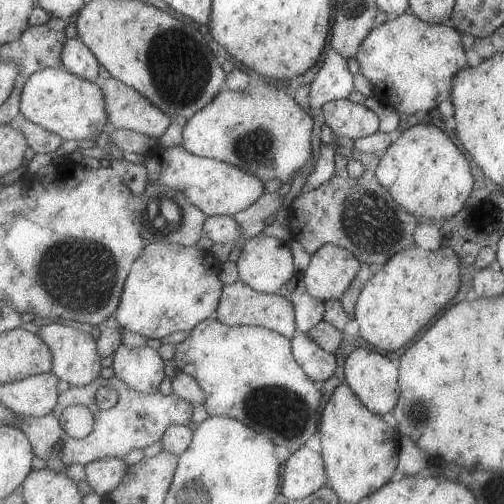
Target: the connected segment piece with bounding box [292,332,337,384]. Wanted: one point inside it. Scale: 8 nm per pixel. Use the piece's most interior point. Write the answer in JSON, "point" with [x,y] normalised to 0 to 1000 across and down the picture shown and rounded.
{"point":[635,724]}

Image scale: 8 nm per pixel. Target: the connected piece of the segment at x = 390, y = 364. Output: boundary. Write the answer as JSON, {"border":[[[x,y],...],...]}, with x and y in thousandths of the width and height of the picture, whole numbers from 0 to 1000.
{"border":[[[706,690],[696,706],[688,706],[683,726],[685,758],[704,776],[704,782],[744,821],[774,829],[776,817],[790,806],[796,786],[792,766],[792,708],[776,710],[770,700],[752,702],[732,690]]]}

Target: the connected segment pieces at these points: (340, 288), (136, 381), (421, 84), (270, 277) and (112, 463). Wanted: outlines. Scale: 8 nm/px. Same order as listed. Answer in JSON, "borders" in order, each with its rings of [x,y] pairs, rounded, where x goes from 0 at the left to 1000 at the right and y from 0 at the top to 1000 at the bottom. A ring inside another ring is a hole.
{"borders":[[[[653,482],[617,506],[615,524],[601,540],[603,554],[617,587],[647,601],[685,583],[718,528],[704,502]]],[[[244,685],[224,706],[230,746],[260,770],[282,780],[304,782],[337,736],[312,692],[292,685],[256,688]]],[[[815,22],[742,56],[742,62],[712,93],[706,117],[712,123],[714,143],[748,171],[748,179],[764,183],[764,190],[780,190],[784,198],[772,198],[772,202],[800,226],[827,226],[835,218],[865,224],[873,206],[895,190],[901,151],[931,131],[911,58],[905,58],[893,46],[851,48]]],[[[524,462],[494,474],[486,480],[486,488],[480,492],[470,516],[476,556],[524,581],[552,581],[558,577],[589,544],[581,500],[577,500],[573,484],[573,478],[530,468]]],[[[244,909],[196,911],[169,925],[169,952],[196,984],[212,984],[244,956],[254,929]]]]}

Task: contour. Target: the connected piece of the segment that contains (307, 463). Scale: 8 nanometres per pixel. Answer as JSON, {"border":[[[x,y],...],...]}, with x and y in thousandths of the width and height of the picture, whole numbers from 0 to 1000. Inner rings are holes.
{"border":[[[601,883],[579,897],[563,925],[560,980],[571,994],[617,984],[651,960],[651,937],[637,895]]]}

